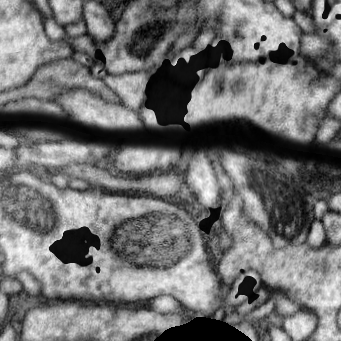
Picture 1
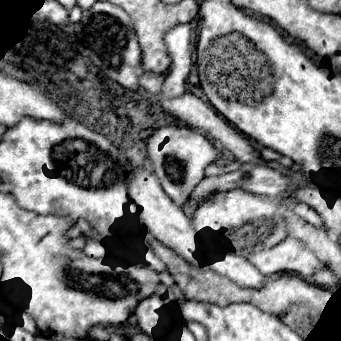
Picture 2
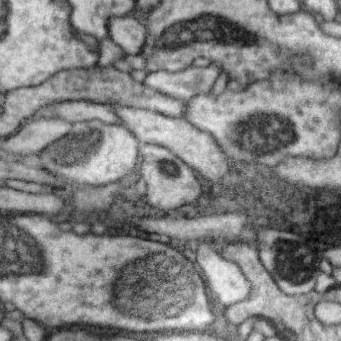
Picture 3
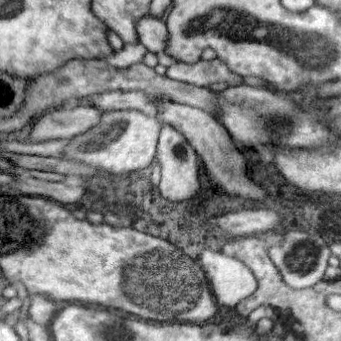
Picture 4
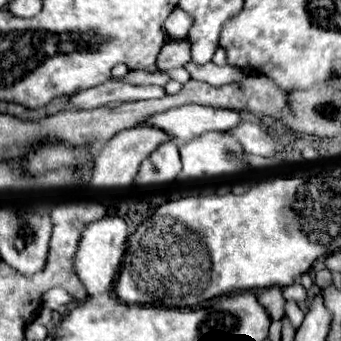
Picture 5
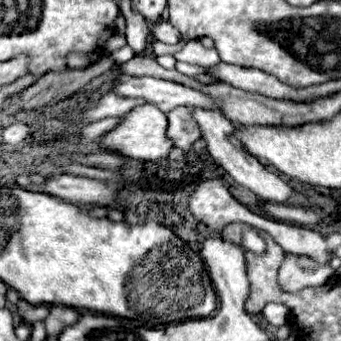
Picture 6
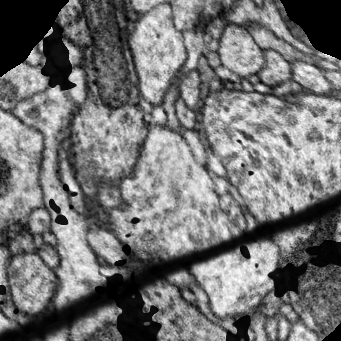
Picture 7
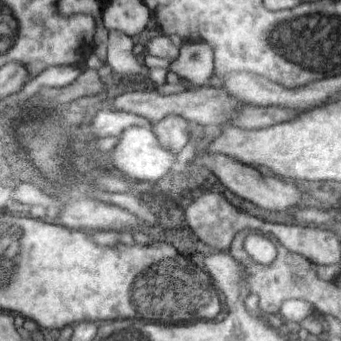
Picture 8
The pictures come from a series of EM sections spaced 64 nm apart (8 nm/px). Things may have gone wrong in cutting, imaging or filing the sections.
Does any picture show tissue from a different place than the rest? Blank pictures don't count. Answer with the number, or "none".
7

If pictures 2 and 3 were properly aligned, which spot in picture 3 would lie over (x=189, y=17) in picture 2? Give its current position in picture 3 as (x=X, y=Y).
(x=224, y=307)

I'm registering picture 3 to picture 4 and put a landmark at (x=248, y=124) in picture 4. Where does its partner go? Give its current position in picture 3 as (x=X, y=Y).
(x=240, y=134)

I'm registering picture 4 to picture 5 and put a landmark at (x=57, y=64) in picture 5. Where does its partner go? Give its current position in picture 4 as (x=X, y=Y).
(x=266, y=52)

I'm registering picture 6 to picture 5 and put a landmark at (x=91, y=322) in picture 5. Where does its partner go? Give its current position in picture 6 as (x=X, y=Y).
(x=240, y=334)

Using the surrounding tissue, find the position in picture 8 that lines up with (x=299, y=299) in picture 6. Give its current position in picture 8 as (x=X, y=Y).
(x=313, y=295)

